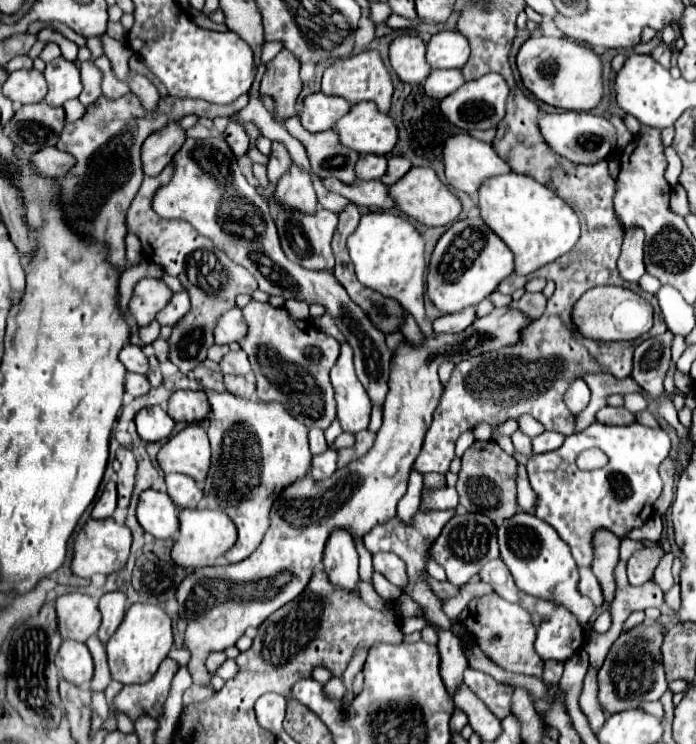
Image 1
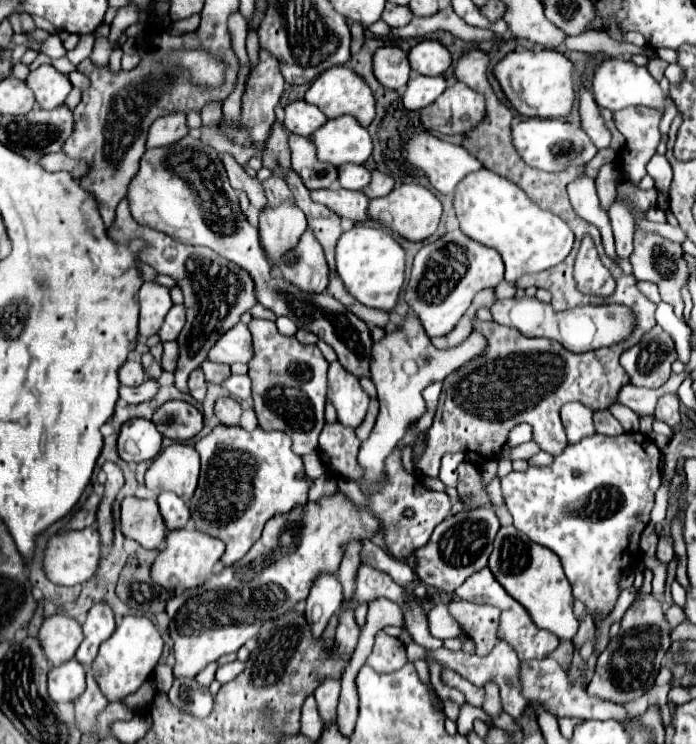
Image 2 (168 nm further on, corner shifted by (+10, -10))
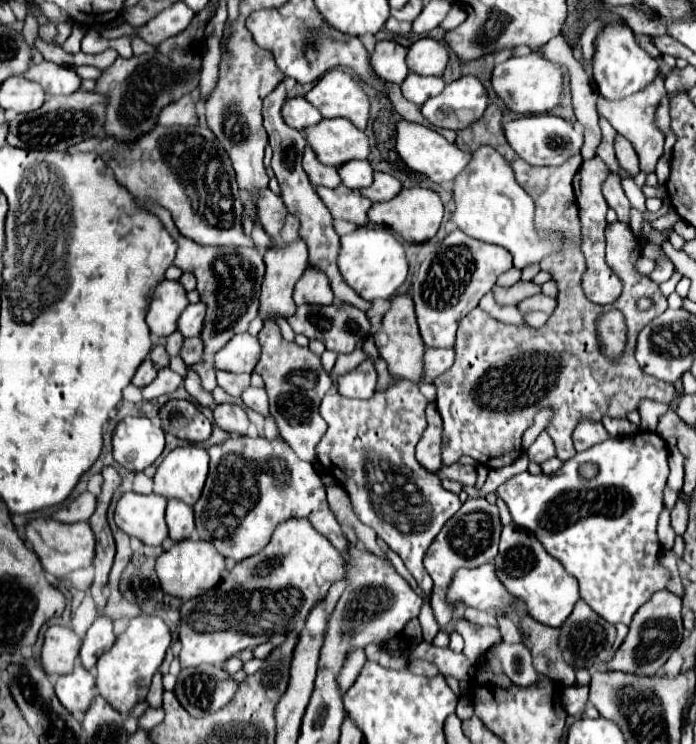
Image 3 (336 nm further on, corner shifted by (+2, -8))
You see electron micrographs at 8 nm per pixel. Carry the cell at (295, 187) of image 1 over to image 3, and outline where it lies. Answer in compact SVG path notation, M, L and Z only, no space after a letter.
M302 238L294 240L288 246L284 246L282 242L274 242L274 246L266 250L264 262L266 262L266 276L264 276L264 284L262 284L262 296L260 296L262 298L260 316L264 320L274 320L274 314L288 318L296 310L296 304L292 300L292 290L294 290L298 276L302 276L302 272L308 266L308 246Z

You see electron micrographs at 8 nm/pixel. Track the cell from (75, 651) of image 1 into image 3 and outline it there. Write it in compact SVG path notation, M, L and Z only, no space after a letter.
M76 664L70 674L62 674L56 680L56 696L70 712L86 712L94 700L94 676Z

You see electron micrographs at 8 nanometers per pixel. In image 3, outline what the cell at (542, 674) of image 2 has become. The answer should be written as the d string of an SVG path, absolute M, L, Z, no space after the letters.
M498 644L498 658L502 660L506 676L520 688L530 688L540 682L540 672L532 664L530 650L518 644Z

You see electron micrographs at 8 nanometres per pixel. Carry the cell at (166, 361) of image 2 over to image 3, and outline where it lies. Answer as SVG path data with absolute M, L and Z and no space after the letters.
M184 338L182 348L180 348L180 358L184 360L186 366L192 366L202 360L202 340L198 338Z

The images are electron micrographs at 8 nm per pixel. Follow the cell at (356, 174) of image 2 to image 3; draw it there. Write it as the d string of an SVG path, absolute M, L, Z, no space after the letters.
M350 160L340 166L342 184L350 190L362 190L374 182L374 170L368 160Z

